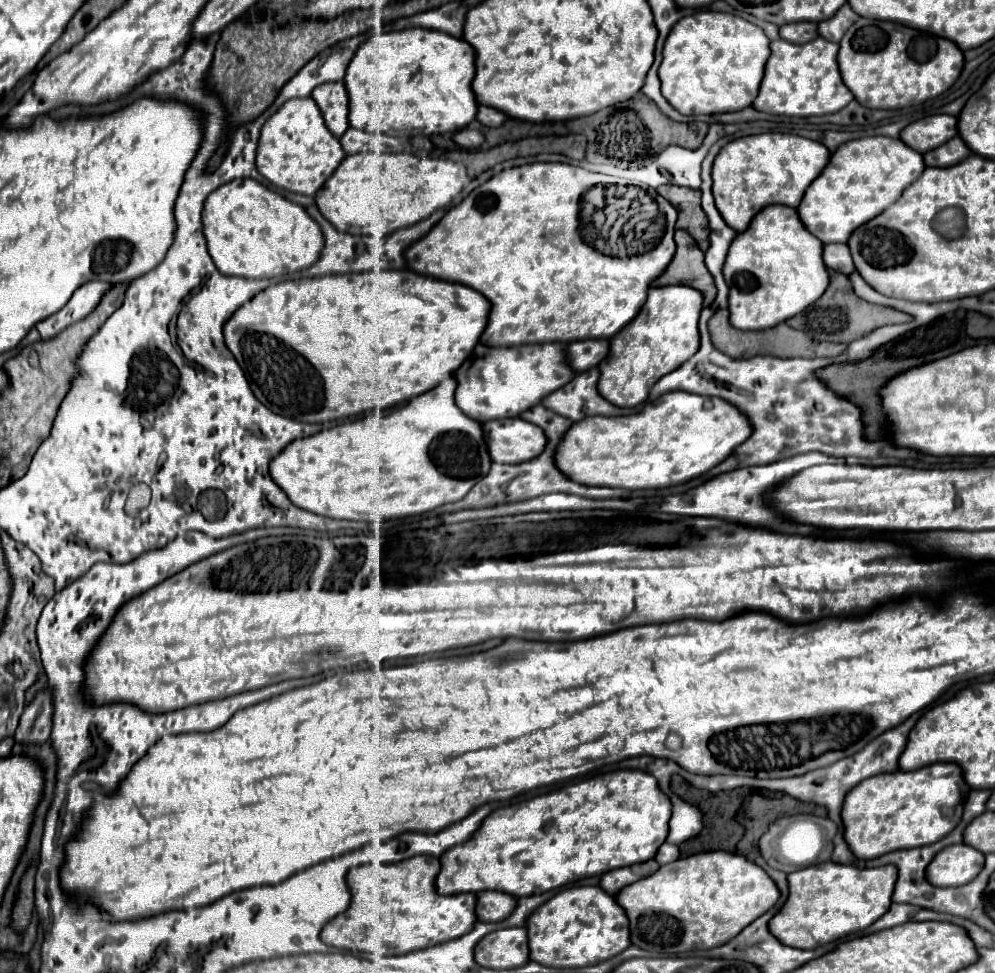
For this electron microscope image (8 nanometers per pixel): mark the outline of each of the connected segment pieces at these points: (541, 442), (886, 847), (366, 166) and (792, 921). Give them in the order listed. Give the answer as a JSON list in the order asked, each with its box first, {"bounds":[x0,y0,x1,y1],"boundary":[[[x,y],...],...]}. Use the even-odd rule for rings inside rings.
[{"bounds":[483,417,547,463],"boundary":[[[519,417],[485,421],[483,433],[495,463],[531,461],[539,457],[547,445],[543,429]]]},{"bounds":[845,763,967,859],"boundary":[[[933,763],[917,771],[895,771],[869,777],[845,797],[845,841],[859,859],[875,859],[891,851],[913,849],[941,841],[963,815],[967,795],[963,771],[955,763]]]},{"bounds":[315,153,469,237],"boundary":[[[357,153],[357,155],[345,157],[345,161],[337,167],[337,171],[319,189],[319,193],[315,195],[315,201],[317,201],[317,207],[321,205],[323,217],[331,221],[335,229],[351,233],[351,235],[385,237],[387,233],[393,233],[395,229],[411,227],[427,219],[437,209],[445,207],[467,183],[469,183],[467,169],[461,163],[455,163],[445,157],[418,156],[413,153]]]},{"bounds":[769,861,895,949],"boundary":[[[833,861],[789,873],[789,899],[769,921],[771,933],[789,947],[815,949],[867,929],[891,907],[895,865],[857,869]]]}]

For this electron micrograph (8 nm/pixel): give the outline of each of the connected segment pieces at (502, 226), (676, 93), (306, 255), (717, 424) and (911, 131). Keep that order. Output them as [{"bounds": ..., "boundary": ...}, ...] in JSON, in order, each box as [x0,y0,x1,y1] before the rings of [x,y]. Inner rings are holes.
[{"bounds":[405,163,677,347],"boundary":[[[531,163],[521,165],[513,169],[505,169],[499,175],[491,177],[487,183],[479,185],[475,191],[469,193],[469,197],[453,207],[423,239],[415,241],[405,253],[407,253],[407,267],[415,273],[423,273],[435,279],[451,281],[452,283],[463,283],[473,287],[475,291],[483,293],[491,303],[489,313],[489,325],[481,335],[481,341],[489,347],[511,347],[511,345],[523,345],[523,343],[549,343],[549,341],[561,341],[571,343],[579,339],[611,339],[615,333],[619,333],[625,325],[629,325],[639,309],[643,307],[643,301],[647,299],[647,289],[651,281],[655,281],[671,263],[675,255],[675,231],[677,211],[667,209],[661,205],[661,201],[653,199],[653,195],[647,193],[647,189],[627,185],[625,179],[591,173],[581,167],[573,167],[567,163]]]},{"bounds":[659,11,771,115],"boundary":[[[697,11],[689,17],[683,17],[669,33],[663,47],[663,63],[659,67],[659,79],[663,85],[663,97],[671,101],[671,105],[679,113],[687,115],[711,115],[711,113],[727,113],[741,111],[749,107],[759,91],[765,63],[771,55],[769,39],[757,25],[733,15],[719,11]]]},{"bounds":[203,179,325,279],"boundary":[[[233,179],[215,189],[203,209],[203,233],[209,255],[223,275],[247,279],[277,277],[319,261],[325,237],[305,207],[287,201],[255,179]]]},{"bounds":[555,391,751,489],"boundary":[[[671,391],[661,395],[659,399],[647,403],[641,413],[625,415],[625,417],[587,417],[565,433],[555,463],[569,475],[573,481],[583,485],[599,485],[599,487],[621,487],[621,489],[661,489],[671,485],[657,483],[685,483],[693,477],[699,477],[711,471],[715,465],[725,461],[741,443],[745,443],[751,435],[751,423],[747,417],[729,405],[721,397],[703,397],[687,391]]]},{"bounds":[901,115,957,153],"boundary":[[[929,115],[901,131],[901,139],[917,153],[927,153],[957,135],[957,117]]]}]

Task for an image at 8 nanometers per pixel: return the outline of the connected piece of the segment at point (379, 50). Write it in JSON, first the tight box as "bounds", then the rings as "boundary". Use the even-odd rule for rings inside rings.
{"bounds":[345,29,477,137],"boundary":[[[403,29],[373,35],[351,59],[345,73],[349,93],[349,125],[393,137],[461,131],[477,113],[471,89],[475,51],[465,39],[433,29]]]}

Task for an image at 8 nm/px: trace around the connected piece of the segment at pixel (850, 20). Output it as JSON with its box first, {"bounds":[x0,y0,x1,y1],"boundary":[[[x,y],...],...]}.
{"bounds":[819,3,859,43],"boundary":[[[845,3],[831,19],[821,21],[821,25],[819,25],[819,27],[821,27],[821,37],[825,37],[827,41],[839,43],[841,37],[843,37],[843,33],[845,33],[857,19],[859,19],[859,15],[851,9],[849,3]]]}

